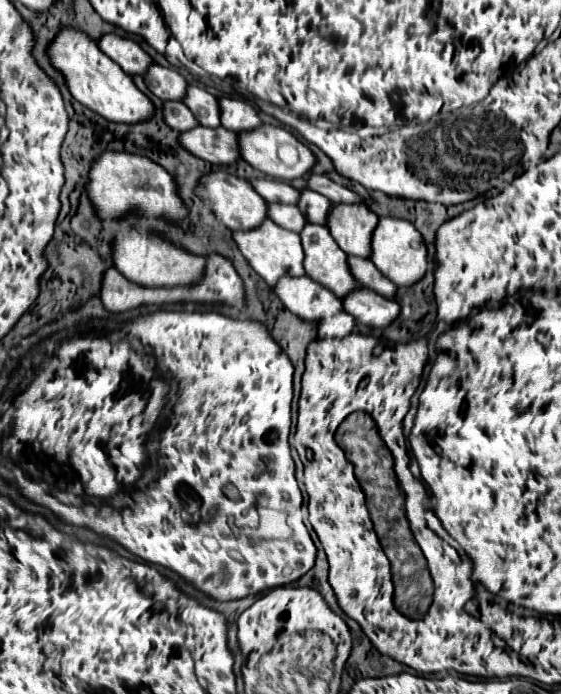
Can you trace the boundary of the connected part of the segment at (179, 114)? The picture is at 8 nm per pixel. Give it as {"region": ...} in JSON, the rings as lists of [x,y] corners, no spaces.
{"region":[[[165,102],[161,106],[161,116],[163,116],[163,122],[177,132],[185,132],[185,130],[191,130],[193,126],[197,126],[195,116],[181,102]]]}

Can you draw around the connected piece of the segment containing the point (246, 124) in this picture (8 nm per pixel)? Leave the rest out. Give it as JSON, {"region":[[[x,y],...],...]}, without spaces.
{"region":[[[225,96],[217,98],[217,102],[221,102],[221,126],[223,128],[241,132],[241,130],[253,130],[261,124],[257,112],[247,102],[239,98],[225,98]]]}

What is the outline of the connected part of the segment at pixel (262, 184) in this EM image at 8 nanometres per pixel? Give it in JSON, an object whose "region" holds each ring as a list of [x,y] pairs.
{"region":[[[247,178],[247,182],[257,188],[257,194],[265,198],[267,202],[285,202],[285,204],[295,204],[299,198],[299,192],[289,186],[287,182],[273,180],[273,178]]]}

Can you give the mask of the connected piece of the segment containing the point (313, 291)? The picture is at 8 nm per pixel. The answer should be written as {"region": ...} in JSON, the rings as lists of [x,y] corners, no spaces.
{"region":[[[281,278],[273,292],[287,310],[309,322],[319,322],[325,314],[343,310],[341,300],[311,278]]]}

